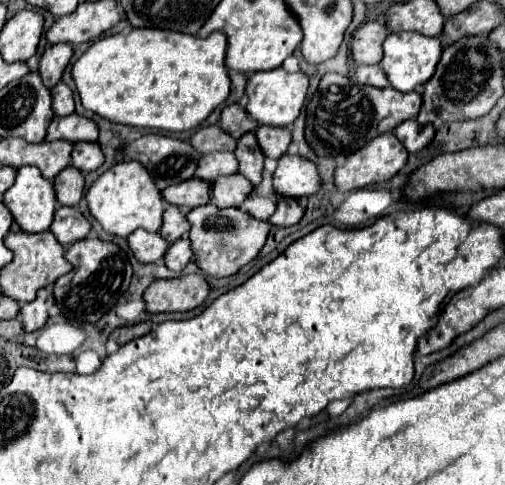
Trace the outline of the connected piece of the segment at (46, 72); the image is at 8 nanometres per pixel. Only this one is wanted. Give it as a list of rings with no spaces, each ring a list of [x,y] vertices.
[[[55,44],[47,46],[43,56],[39,58],[39,76],[43,78],[43,84],[51,90],[59,80],[73,56],[73,48],[69,44]]]

